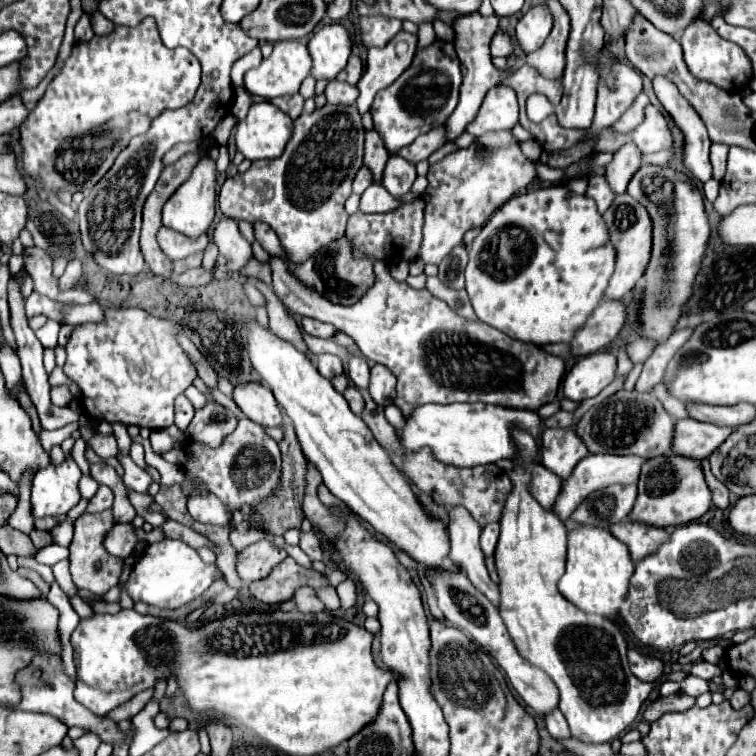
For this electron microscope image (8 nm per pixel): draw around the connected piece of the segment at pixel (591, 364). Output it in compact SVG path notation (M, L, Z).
M595 352L583 356L563 380L565 398L581 402L597 396L615 378L617 358L613 352Z

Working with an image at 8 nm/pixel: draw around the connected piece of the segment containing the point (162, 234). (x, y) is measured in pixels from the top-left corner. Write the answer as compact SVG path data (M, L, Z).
M163 226L157 232L157 244L171 260L181 260L181 258L187 258L189 254L205 250L209 240L207 240L207 236L201 236L199 240L189 240L187 236Z

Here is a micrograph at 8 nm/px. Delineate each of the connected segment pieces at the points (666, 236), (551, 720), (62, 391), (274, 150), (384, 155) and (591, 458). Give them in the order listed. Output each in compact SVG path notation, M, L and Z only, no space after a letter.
M641 166L631 178L627 194L647 208L653 222L651 260L643 274L645 284L639 290L635 326L641 338L663 344L675 332L677 320L693 296L695 276L707 250L711 228L703 208L703 194L693 186L689 176L661 166Z
M555 708L551 714L547 714L545 724L547 724L547 730L549 730L549 734L551 734L553 738L571 738L567 720L565 720L565 716L559 712L559 708Z
M57 386L57 388L51 388L51 400L55 406L69 406L73 396L67 386Z
M257 102L237 124L235 146L247 160L279 158L293 132L293 120L271 102Z
M371 130L365 134L365 156L363 156L363 166L371 168L371 174L375 176L373 184L381 184L381 178L383 178L383 168L389 160L389 152L387 148L383 146L383 140L381 136Z
M589 454L587 458L583 458L575 470L571 472L569 478L563 480L563 486L561 486L561 492L553 504L553 512L559 516L561 522L569 520L571 514L575 512L575 508L595 490L601 490L601 488L607 488L611 484L633 484L637 482L639 478L639 470L641 470L641 464L645 460L639 458L639 456L613 456L613 454Z

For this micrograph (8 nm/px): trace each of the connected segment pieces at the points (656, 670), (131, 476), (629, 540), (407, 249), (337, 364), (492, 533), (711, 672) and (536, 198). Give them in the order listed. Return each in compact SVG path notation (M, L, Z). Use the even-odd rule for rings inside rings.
M629 650L631 672L643 682L657 682L663 674L663 662L657 658L647 658L637 650Z
M119 456L119 462L123 464L123 470L125 470L125 474L123 474L125 484L127 484L129 488L133 488L135 492L145 494L145 492L149 490L151 482L153 482L151 476L149 476L145 470L141 470L129 456Z
M629 518L619 524L611 524L609 530L615 538L619 538L623 544L627 544L633 562L649 556L651 552L655 552L659 548L659 544L663 544L669 538L665 528L639 524Z
M417 198L413 204L401 204L397 210L387 214L363 214L355 212L347 222L347 238L353 242L353 256L369 256L373 260L383 260L385 264L397 264L401 260L415 260L421 242L423 226L423 200Z
M321 354L319 362L317 362L317 368L329 380L343 374L343 362L337 356L331 356L331 354Z
M493 522L493 524L487 524L481 532L481 550L485 552L487 558L493 558L495 554L495 544L499 540L499 524Z
M697 662L697 664L693 664L693 668L691 668L691 674L695 674L697 678L703 678L703 680L713 680L715 676L721 676L721 674L723 674L723 670L719 668L719 664Z
M549 186L513 196L489 218L469 246L465 290L477 318L515 340L533 342L537 346L571 342L575 328L581 328L601 302L613 268L615 248L609 240L607 226L597 212L595 200L577 196L565 186Z

